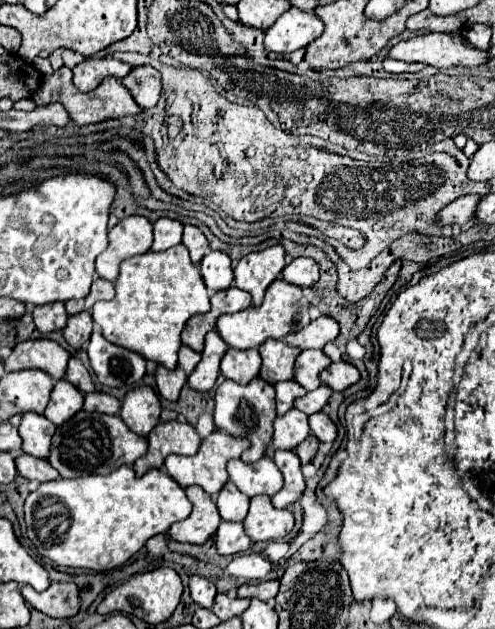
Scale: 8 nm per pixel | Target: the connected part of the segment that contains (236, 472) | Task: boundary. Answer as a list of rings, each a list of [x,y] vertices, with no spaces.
[[[269,455],[251,465],[241,463],[241,459],[233,459],[227,463],[227,471],[237,489],[243,491],[247,497],[257,495],[273,497],[283,487],[283,475],[277,471]]]

